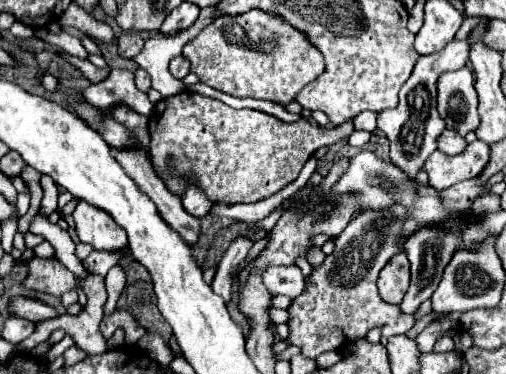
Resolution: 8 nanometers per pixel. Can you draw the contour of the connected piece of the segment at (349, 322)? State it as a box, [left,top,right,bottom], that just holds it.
[287,212,415,358]

